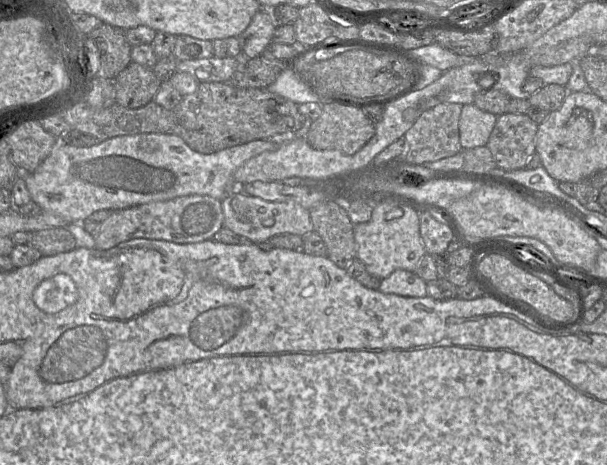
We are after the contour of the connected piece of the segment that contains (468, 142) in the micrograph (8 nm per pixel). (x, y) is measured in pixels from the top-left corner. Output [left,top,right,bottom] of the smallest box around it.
[459,103,498,150]

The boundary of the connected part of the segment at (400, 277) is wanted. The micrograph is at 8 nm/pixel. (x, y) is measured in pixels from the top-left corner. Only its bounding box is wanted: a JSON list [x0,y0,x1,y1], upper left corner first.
[379,269,427,297]

